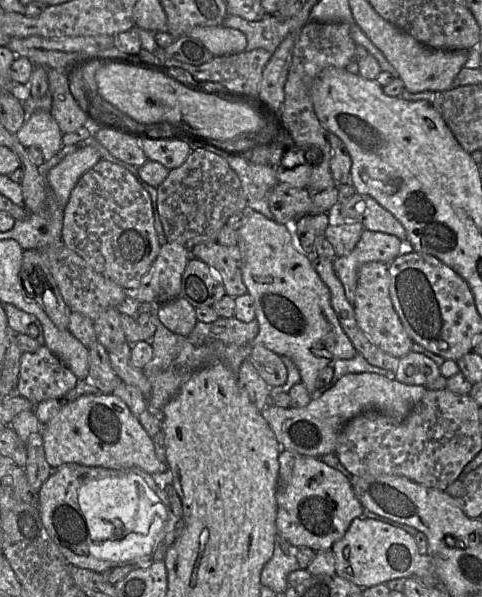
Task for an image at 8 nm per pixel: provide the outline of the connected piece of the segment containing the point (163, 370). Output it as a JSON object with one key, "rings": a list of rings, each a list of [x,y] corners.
{"rings":[[[158,309],[151,311],[151,314],[155,332],[151,340],[147,342],[152,346],[153,357],[143,372],[152,387],[151,396],[147,400],[147,410],[161,420],[163,420],[162,410],[165,405],[196,371],[216,363],[223,363],[238,377],[242,362],[250,359],[251,342],[259,332],[259,325],[256,319],[245,323],[235,317],[219,317],[211,323],[197,321],[189,336],[181,336],[172,333],[160,322]]]}

